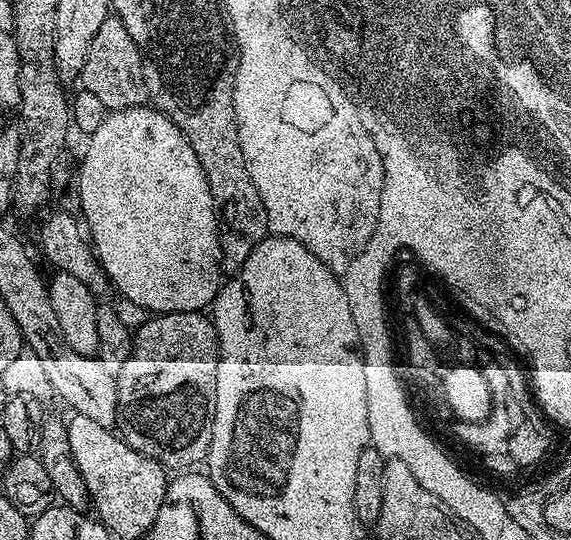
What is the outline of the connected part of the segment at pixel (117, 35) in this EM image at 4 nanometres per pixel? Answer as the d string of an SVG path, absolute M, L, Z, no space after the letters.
M108 16L89 46L85 64L79 77L82 89L96 93L101 104L112 110L146 105L148 89L144 87L142 54L128 29L117 16Z

